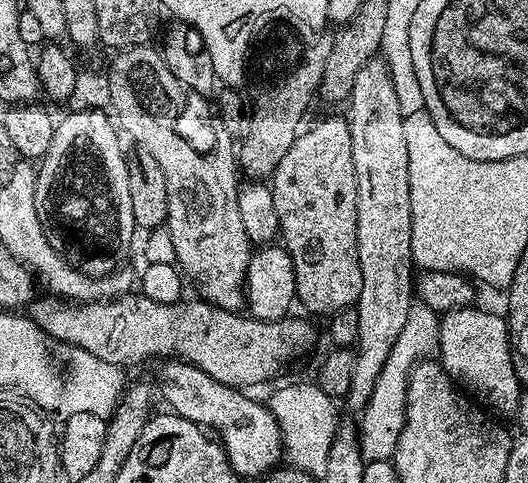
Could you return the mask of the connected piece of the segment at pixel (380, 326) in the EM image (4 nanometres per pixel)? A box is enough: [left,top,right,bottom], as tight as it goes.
[346,57,414,411]

